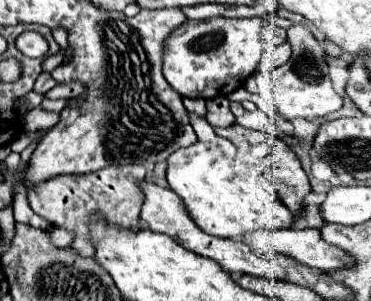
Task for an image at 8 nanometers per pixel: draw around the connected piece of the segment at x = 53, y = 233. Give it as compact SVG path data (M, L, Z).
M49 229L47 233L49 233L51 241L55 241L55 245L59 245L59 247L69 247L75 241L75 235L65 229Z

